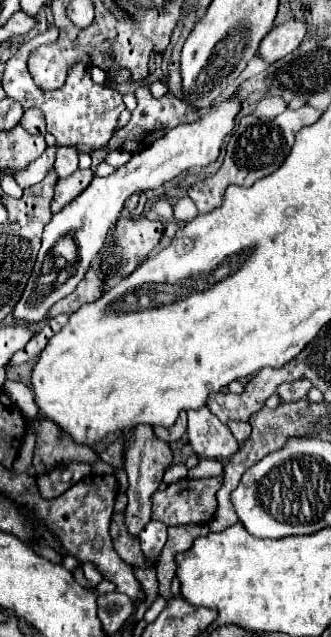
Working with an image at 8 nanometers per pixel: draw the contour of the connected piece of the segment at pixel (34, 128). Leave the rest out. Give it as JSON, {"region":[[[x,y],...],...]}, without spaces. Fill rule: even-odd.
{"region":[[[29,108],[25,110],[23,118],[21,118],[21,126],[29,132],[29,134],[45,134],[45,118],[41,116],[41,112],[37,112],[37,108]]]}

